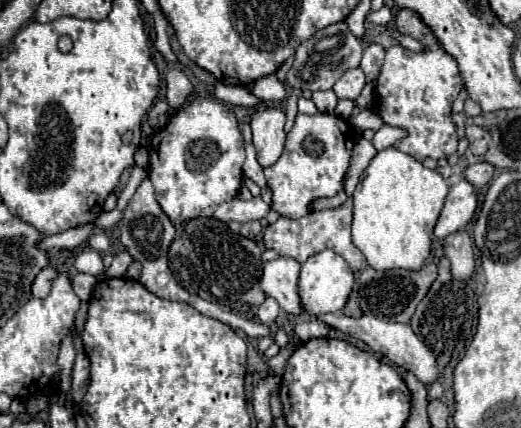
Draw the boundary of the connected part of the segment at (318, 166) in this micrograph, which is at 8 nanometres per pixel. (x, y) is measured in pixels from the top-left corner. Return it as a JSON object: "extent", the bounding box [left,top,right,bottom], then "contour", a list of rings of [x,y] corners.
{"extent":[264,114,354,218],"contour":[[[298,114],[294,128],[286,136],[286,148],[276,164],[264,168],[268,188],[272,190],[270,208],[282,218],[302,218],[312,212],[312,202],[324,196],[336,196],[344,188],[344,174],[350,166],[354,147],[352,130],[346,120],[332,114]]]}

